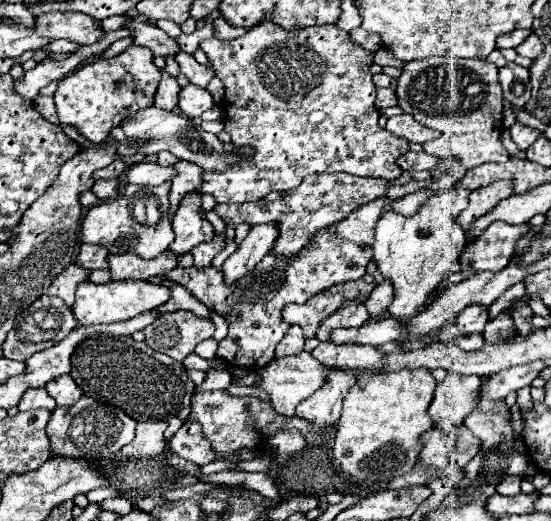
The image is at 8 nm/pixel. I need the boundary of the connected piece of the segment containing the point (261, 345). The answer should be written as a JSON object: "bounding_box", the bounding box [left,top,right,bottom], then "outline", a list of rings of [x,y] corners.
{"bounding_box":[165,190,433,368],"outline":[[[419,190],[413,194],[405,194],[401,198],[377,198],[365,208],[359,208],[349,214],[343,222],[337,226],[331,226],[327,230],[317,232],[313,236],[309,248],[301,250],[297,260],[291,264],[281,264],[271,252],[255,266],[255,270],[247,276],[243,276],[235,286],[225,286],[223,272],[209,268],[175,268],[171,272],[165,272],[165,276],[181,286],[185,286],[199,302],[207,304],[209,308],[217,308],[221,316],[229,320],[229,336],[219,342],[217,356],[221,356],[232,367],[263,368],[269,364],[269,360],[275,358],[275,344],[287,334],[289,324],[283,322],[281,310],[285,304],[297,302],[303,304],[309,296],[313,296],[319,290],[325,290],[333,284],[347,282],[347,280],[359,280],[365,274],[367,264],[373,260],[373,230],[379,220],[379,216],[385,214],[385,208],[393,208],[397,214],[413,216],[421,210],[425,200],[433,194],[433,190]]]}

